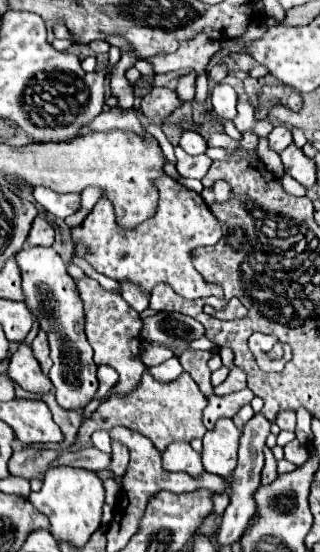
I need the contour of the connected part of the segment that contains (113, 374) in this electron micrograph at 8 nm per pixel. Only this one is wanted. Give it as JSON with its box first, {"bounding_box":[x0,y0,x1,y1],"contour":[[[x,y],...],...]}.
{"bounding_box":[98,364,118,396],"contour":[[[100,364],[98,366],[98,396],[106,394],[116,382],[118,382],[118,372],[112,368],[112,366],[106,366],[106,364]]]}

